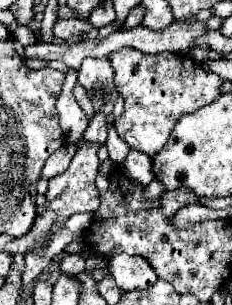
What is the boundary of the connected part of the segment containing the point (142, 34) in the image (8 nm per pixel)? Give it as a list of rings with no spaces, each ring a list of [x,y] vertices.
[[[172,23],[170,27],[162,29],[162,31],[152,31],[152,29],[146,29],[142,25],[134,27],[134,29],[126,29],[126,31],[116,31],[104,39],[90,39],[90,41],[82,41],[82,43],[76,43],[76,45],[68,45],[68,43],[62,43],[62,45],[56,45],[56,43],[46,43],[46,41],[36,41],[32,45],[26,45],[24,47],[24,55],[22,59],[58,59],[58,61],[64,61],[68,67],[74,67],[78,71],[78,67],[82,65],[82,59],[84,57],[110,57],[114,51],[120,51],[124,47],[132,47],[132,49],[138,49],[142,53],[164,53],[164,51],[170,51],[170,53],[188,53],[192,49],[192,41],[200,35],[204,35],[208,29],[204,27],[204,23],[196,23],[196,25],[188,25],[188,23]]]

